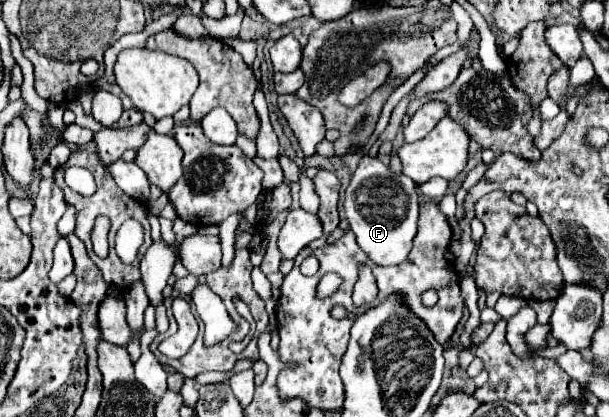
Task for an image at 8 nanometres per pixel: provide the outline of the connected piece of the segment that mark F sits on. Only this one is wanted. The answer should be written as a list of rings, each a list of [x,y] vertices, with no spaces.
[[[368,154],[360,160],[344,196],[344,212],[358,246],[376,264],[400,264],[406,260],[418,222],[418,192],[414,180],[394,174],[382,160]]]

